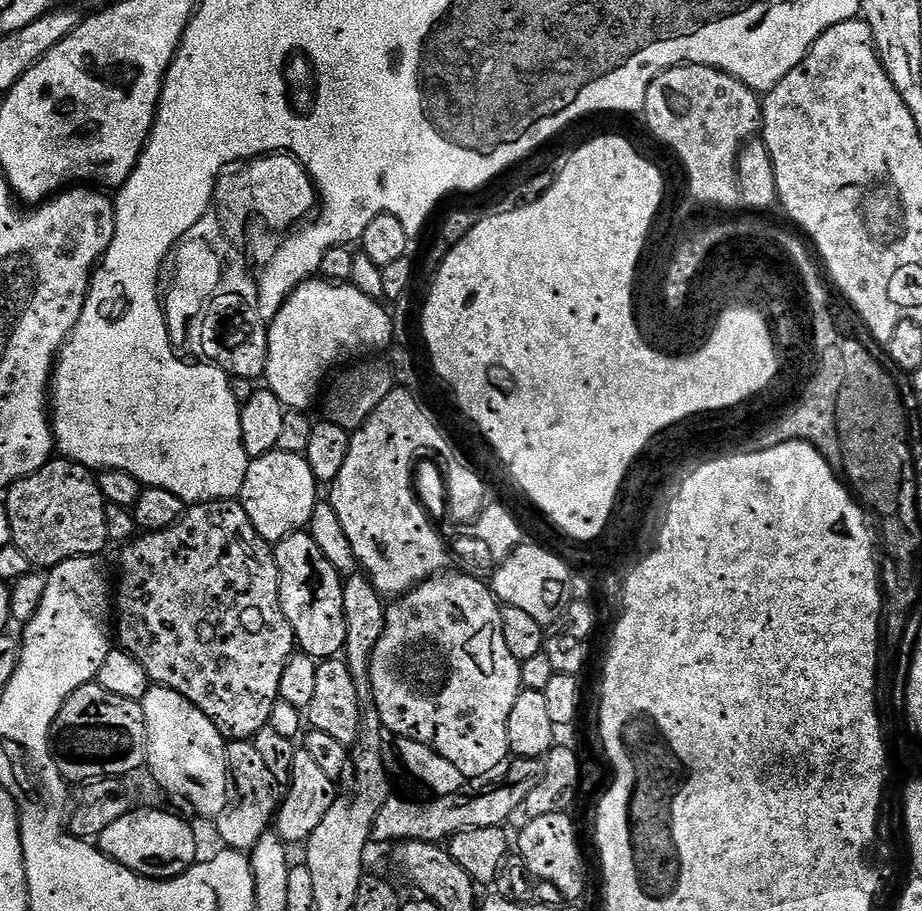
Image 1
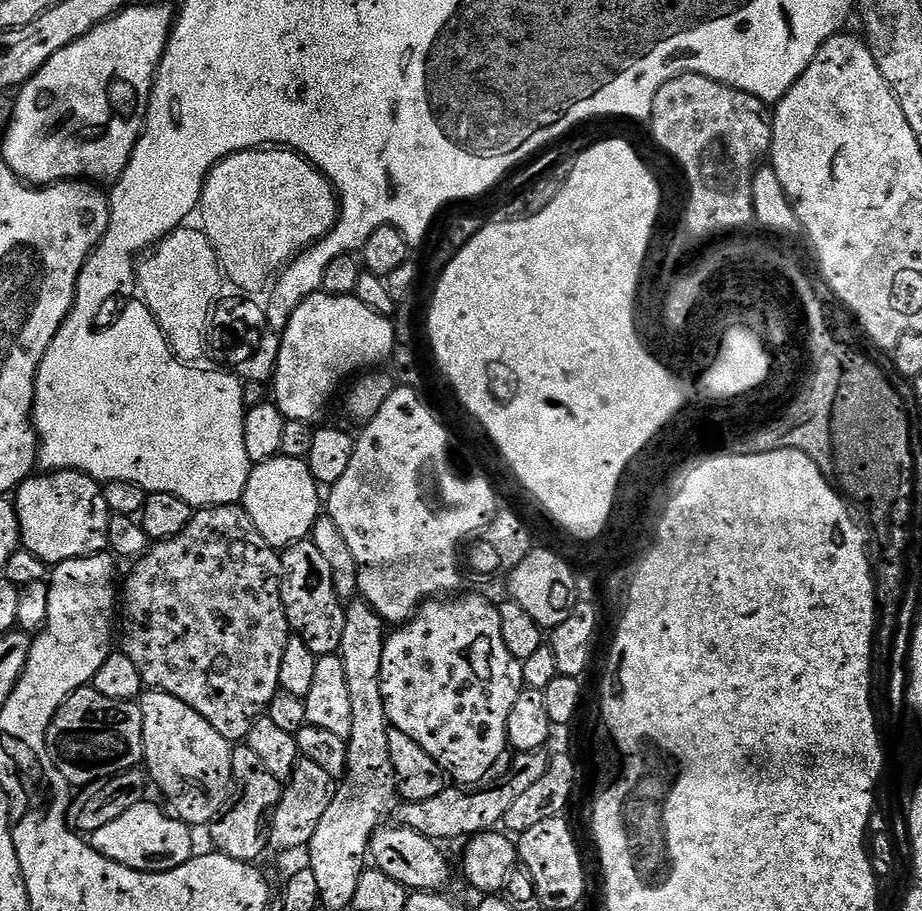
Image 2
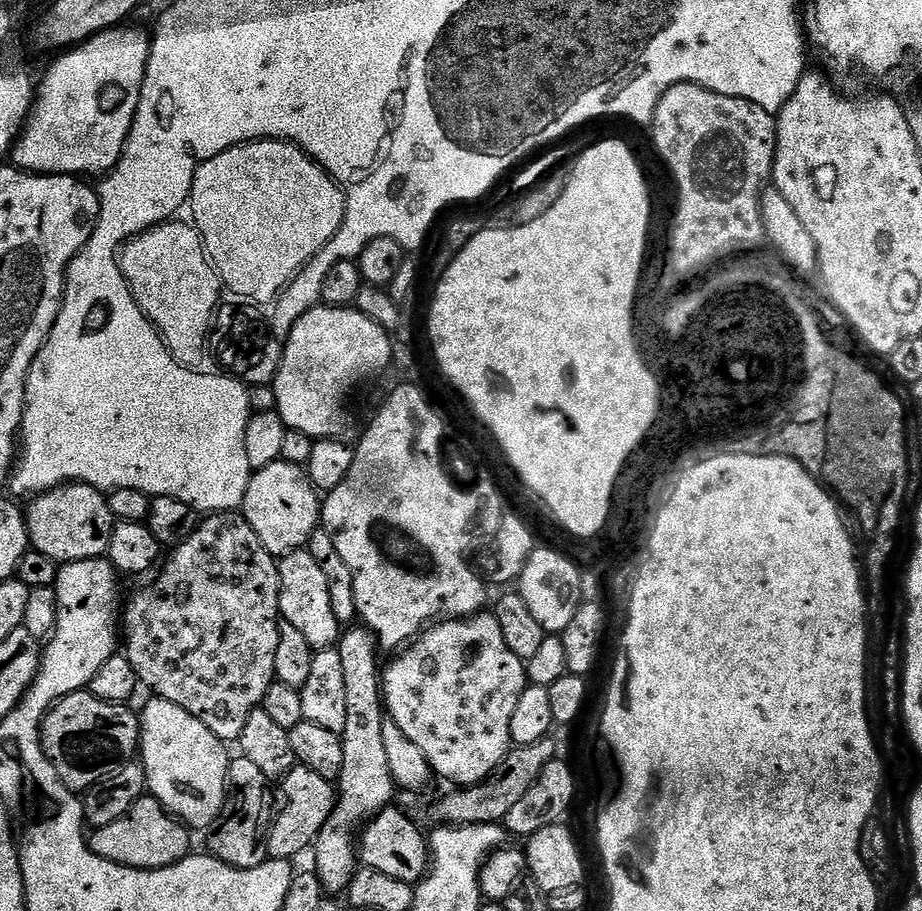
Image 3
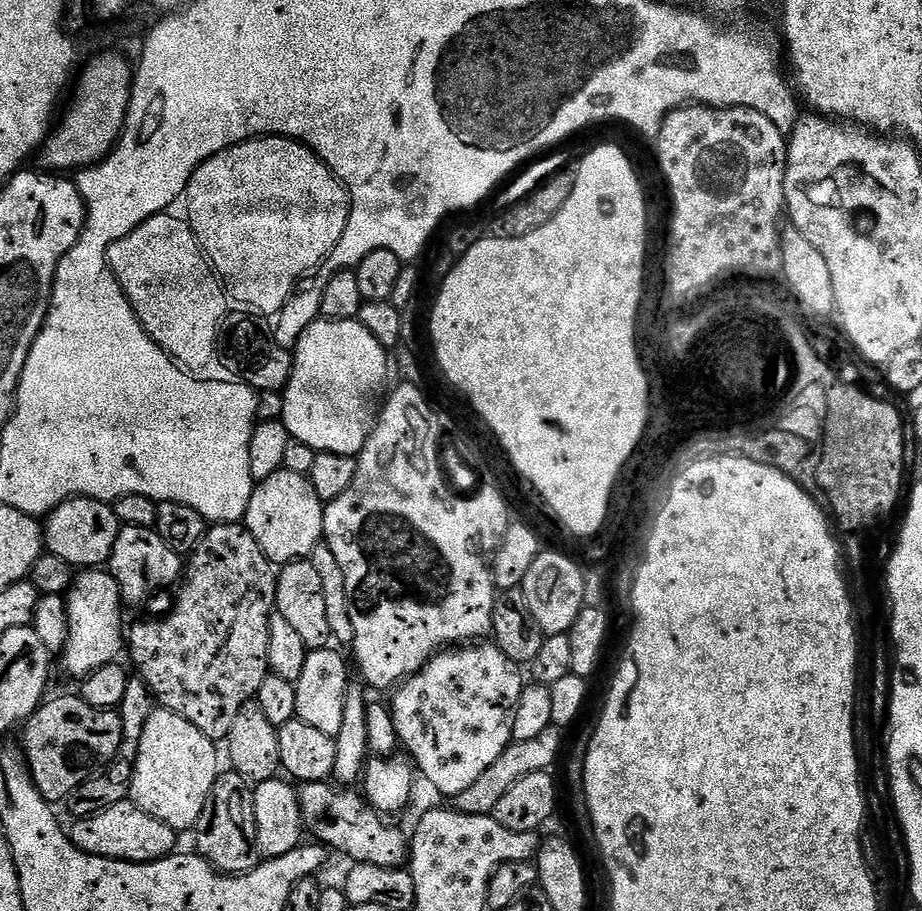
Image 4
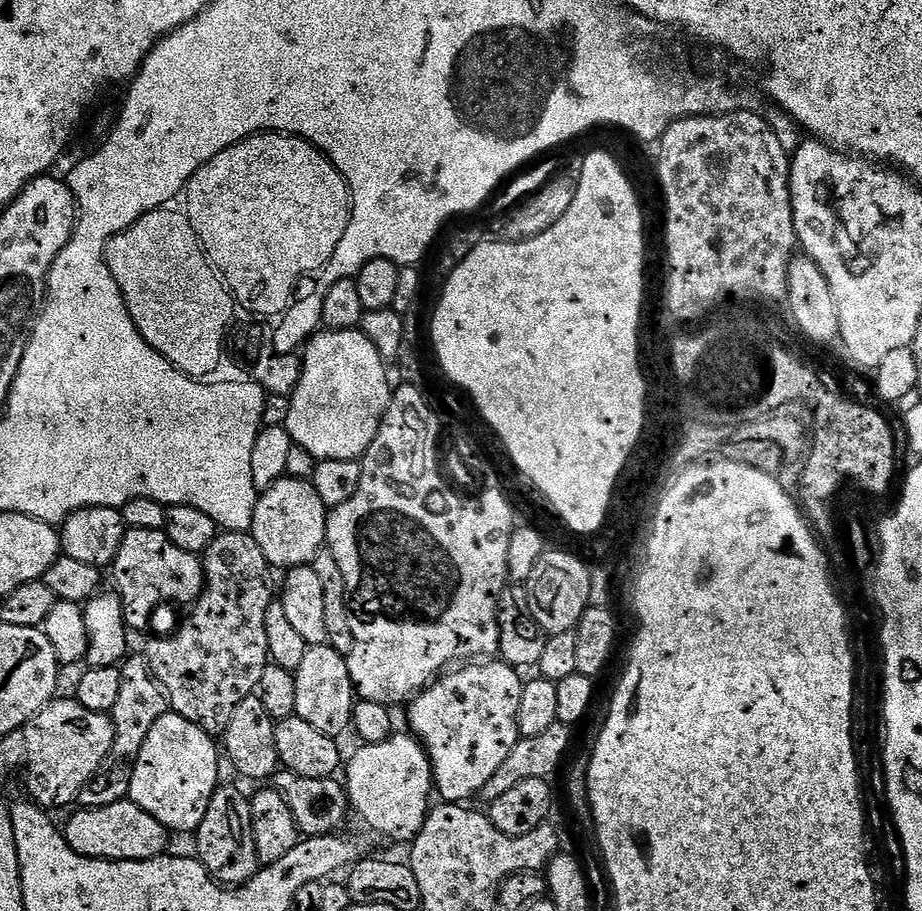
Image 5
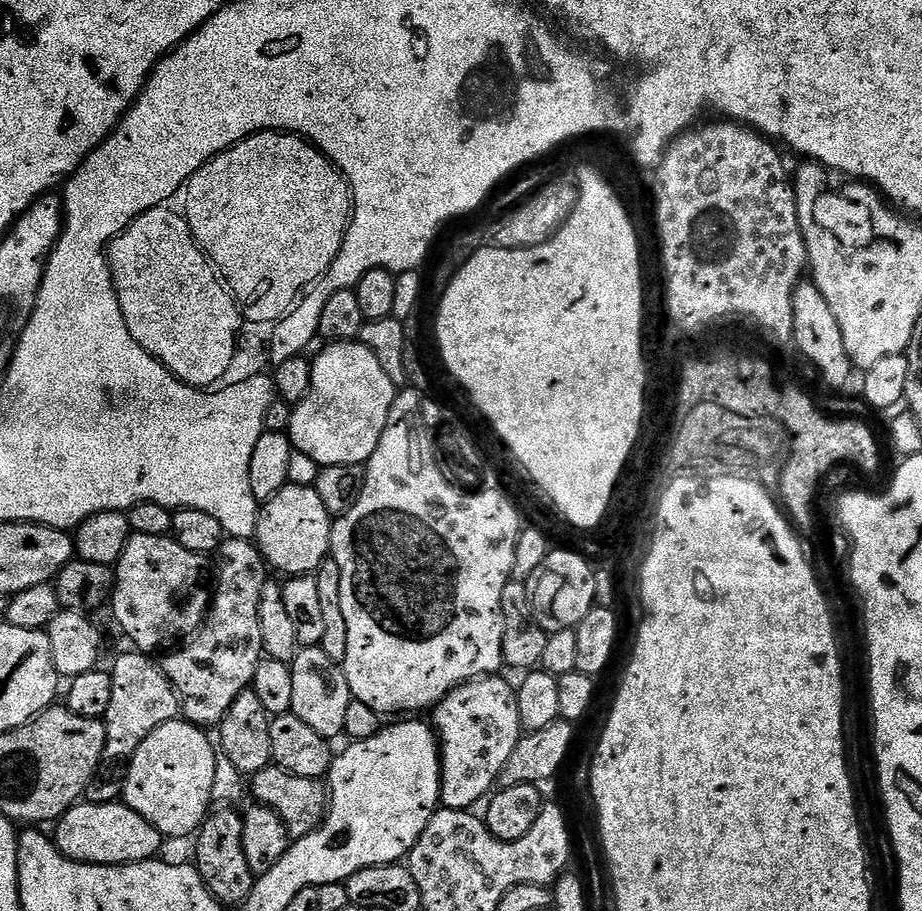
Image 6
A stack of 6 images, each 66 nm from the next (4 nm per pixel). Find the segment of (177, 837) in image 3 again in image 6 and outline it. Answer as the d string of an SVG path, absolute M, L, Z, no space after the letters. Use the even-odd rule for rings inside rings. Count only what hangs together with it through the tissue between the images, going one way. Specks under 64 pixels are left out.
M77 802L55 821L54 843L57 850L66 858L77 860L83 864L140 864L143 860L151 860L159 857L162 837L142 814L130 810L123 802L113 802L111 804L89 804L87 802Z

